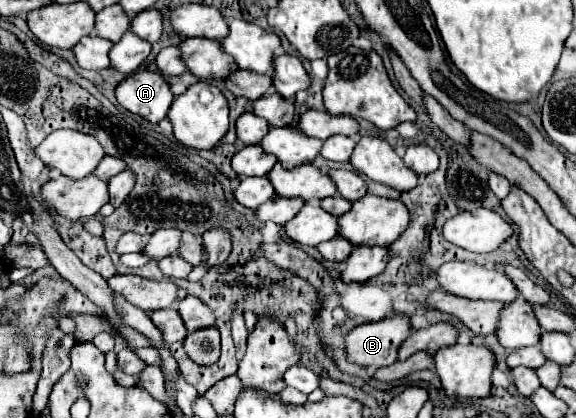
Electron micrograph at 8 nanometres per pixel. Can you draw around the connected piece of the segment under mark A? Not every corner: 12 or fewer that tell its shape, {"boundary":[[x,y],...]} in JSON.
{"boundary":[[137,70],[117,86],[117,102],[161,122],[173,92],[159,72]]}

